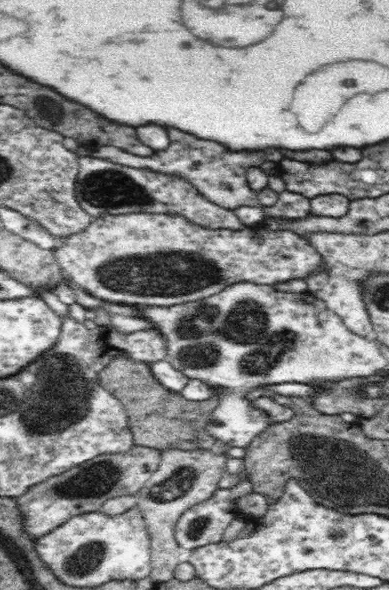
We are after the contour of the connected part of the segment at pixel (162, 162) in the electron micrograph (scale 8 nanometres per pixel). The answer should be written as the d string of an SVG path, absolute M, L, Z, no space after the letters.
M168 129L170 133L170 145L164 151L156 151L152 157L138 157L132 153L126 153L118 147L106 145L106 147L98 147L96 151L90 153L90 157L96 159L106 159L110 163L116 165L124 165L124 167L132 167L132 169L150 169L156 173L164 173L164 175L172 175L172 177L180 177L186 179L188 183L192 183L192 187L196 187L196 191L200 191L200 197L216 203L224 209L236 209L238 205L260 205L258 193L252 193L252 187L248 187L248 171L252 167L260 167L264 161L272 161L278 159L276 155L280 155L278 151L228 151L222 145L214 143L214 141L204 141L204 139L196 139L188 133L176 131L176 129Z

